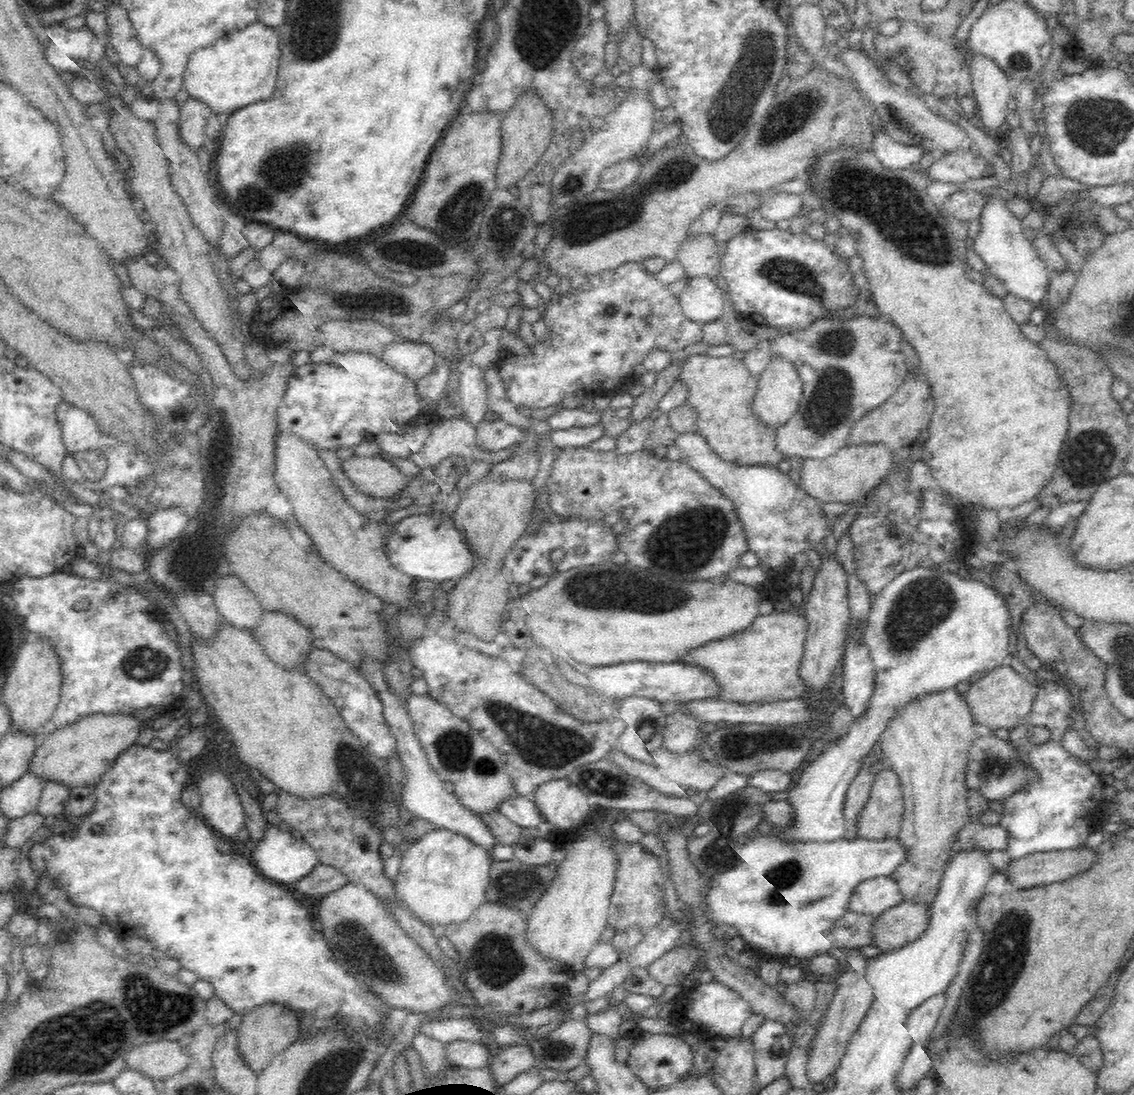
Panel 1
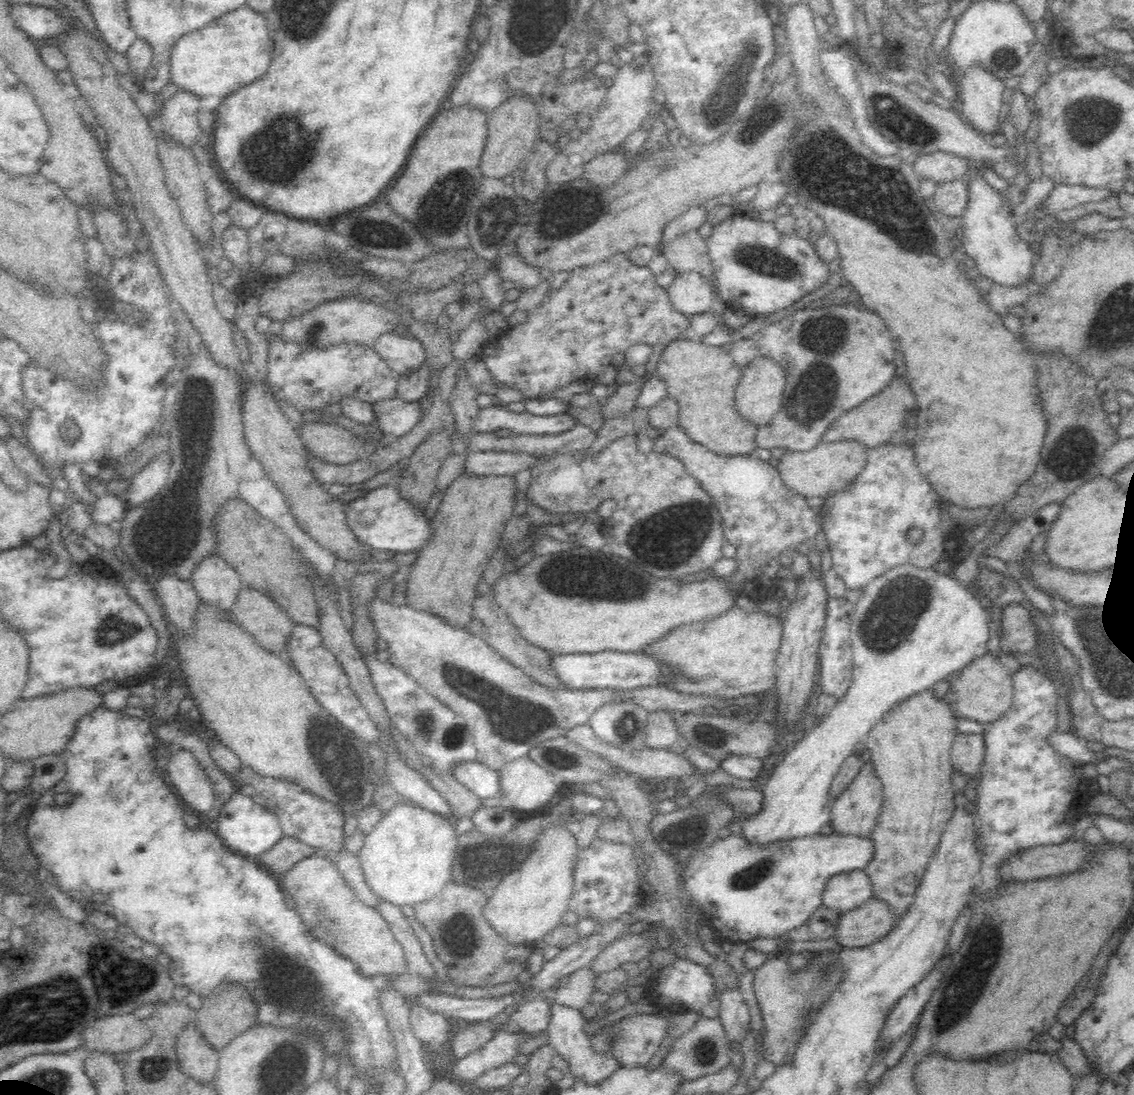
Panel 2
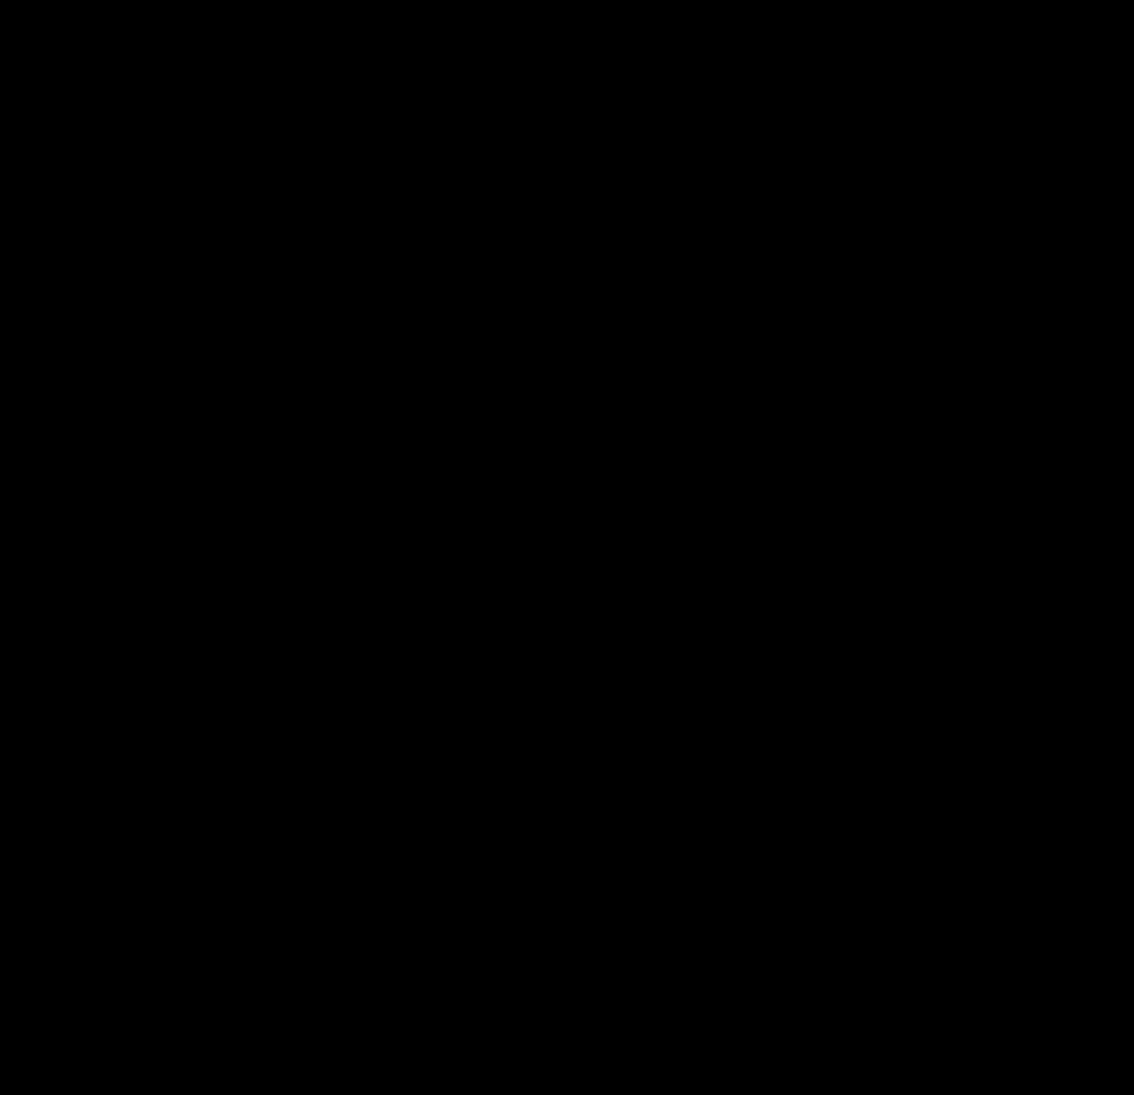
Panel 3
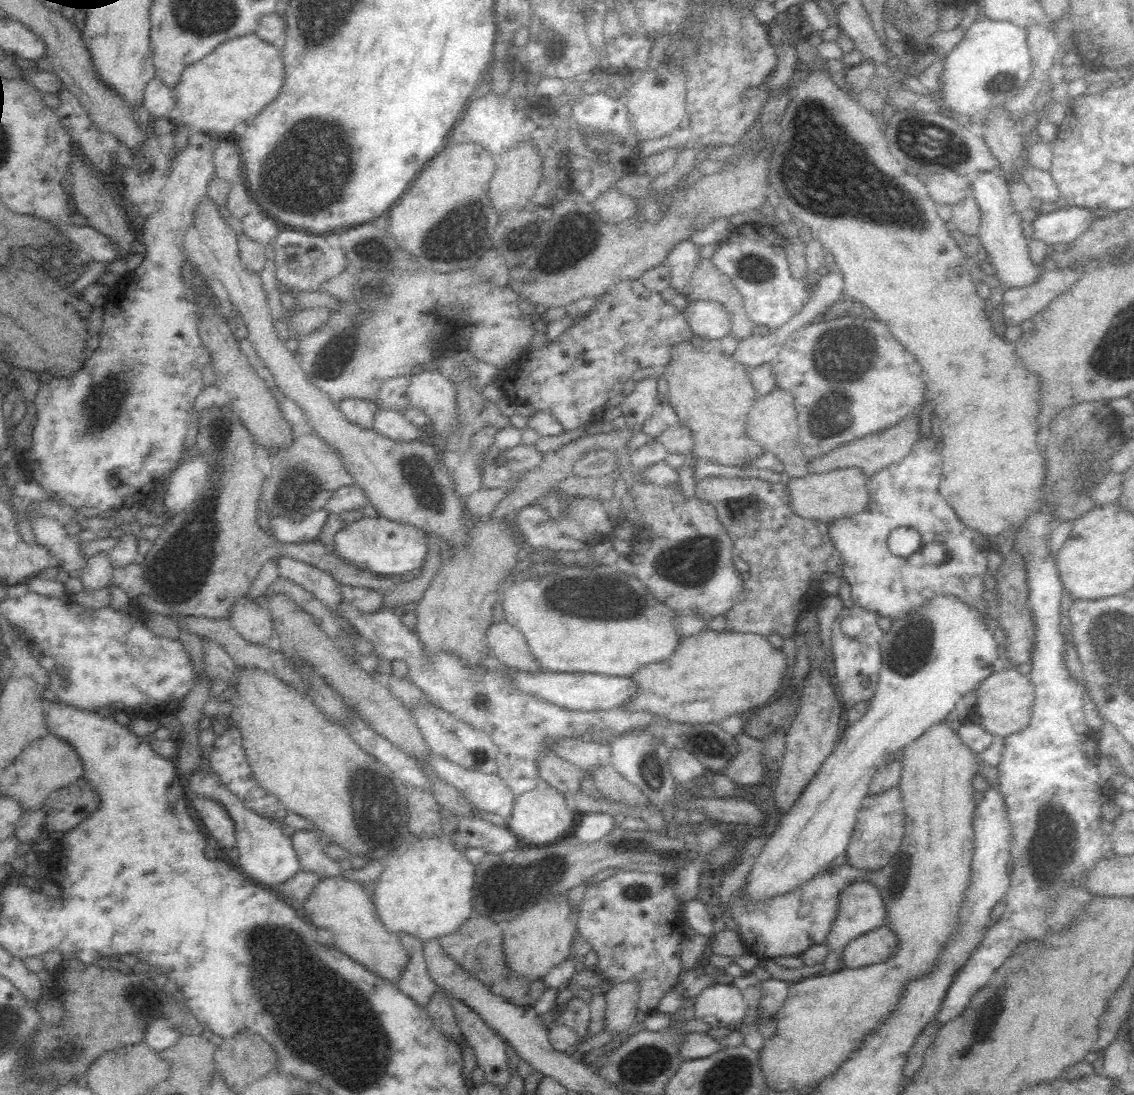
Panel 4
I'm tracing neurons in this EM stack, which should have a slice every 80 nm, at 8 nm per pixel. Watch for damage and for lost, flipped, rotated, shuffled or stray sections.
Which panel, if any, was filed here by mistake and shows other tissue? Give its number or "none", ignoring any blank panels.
none

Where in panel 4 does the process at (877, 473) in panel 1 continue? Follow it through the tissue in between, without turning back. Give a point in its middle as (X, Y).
(827, 497)

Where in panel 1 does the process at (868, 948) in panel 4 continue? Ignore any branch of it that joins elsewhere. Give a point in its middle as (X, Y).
(904, 924)

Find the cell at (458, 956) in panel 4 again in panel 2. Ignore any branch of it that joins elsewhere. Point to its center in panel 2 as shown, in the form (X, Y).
(472, 954)

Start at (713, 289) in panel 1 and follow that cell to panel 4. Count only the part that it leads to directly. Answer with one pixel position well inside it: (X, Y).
(708, 319)

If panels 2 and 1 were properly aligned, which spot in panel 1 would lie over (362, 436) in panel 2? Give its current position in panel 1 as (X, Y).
(387, 464)

